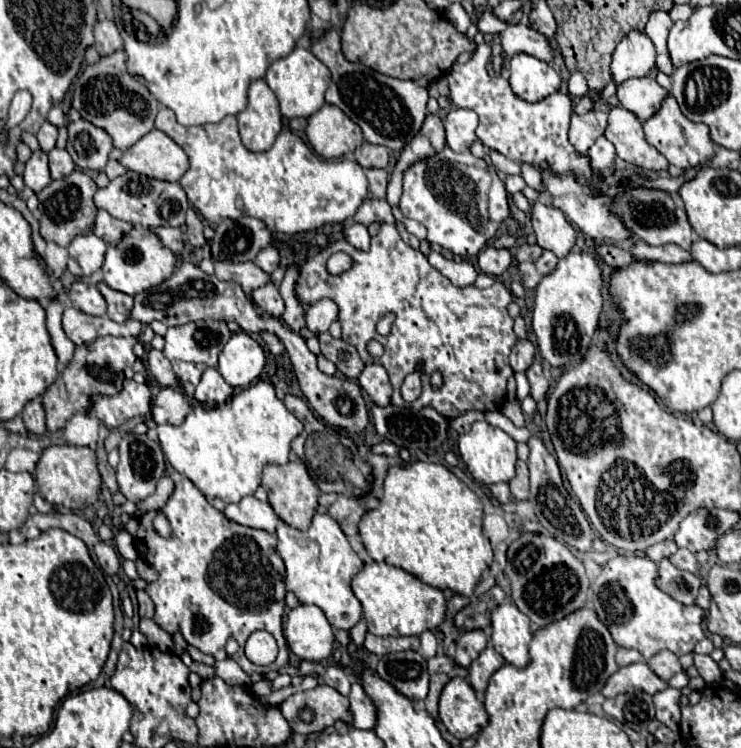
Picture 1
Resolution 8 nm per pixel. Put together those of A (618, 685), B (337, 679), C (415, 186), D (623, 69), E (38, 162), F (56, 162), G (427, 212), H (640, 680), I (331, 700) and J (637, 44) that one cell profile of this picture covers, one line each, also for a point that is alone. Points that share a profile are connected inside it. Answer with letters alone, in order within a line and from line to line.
A H
B
C G
D J
E
F
I

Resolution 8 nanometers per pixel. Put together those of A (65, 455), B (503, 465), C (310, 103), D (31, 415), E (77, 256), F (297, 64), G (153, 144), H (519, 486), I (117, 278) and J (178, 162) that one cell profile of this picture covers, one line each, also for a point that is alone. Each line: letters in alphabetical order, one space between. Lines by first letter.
A
B
C F
D
E
G J
H
I

